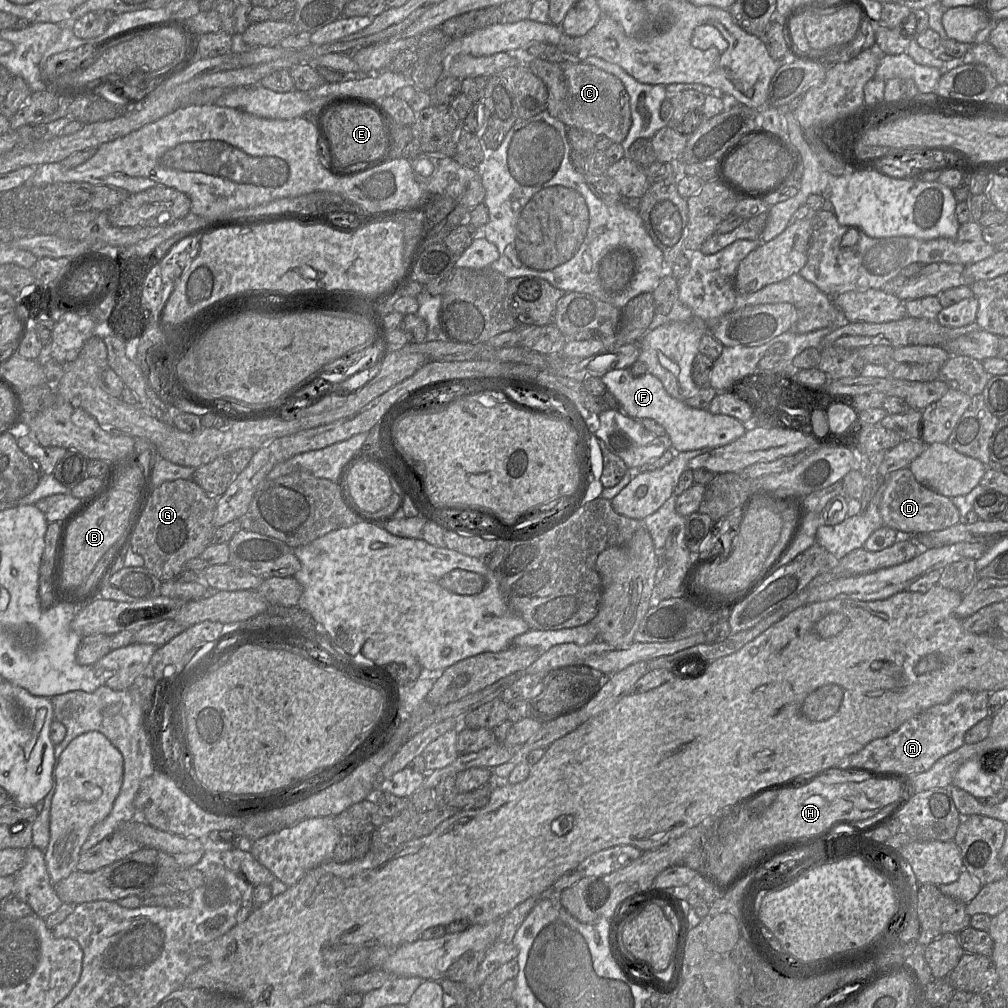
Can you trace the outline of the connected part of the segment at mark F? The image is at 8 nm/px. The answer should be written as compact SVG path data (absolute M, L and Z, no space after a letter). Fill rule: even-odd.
M628 368L614 369L605 373L601 379L606 389L616 397L619 408L625 414L637 420L649 418L660 424L675 451L717 448L738 439L746 432L742 422L732 416L691 408L684 401L673 398L667 393L662 382L649 372L634 377Z

